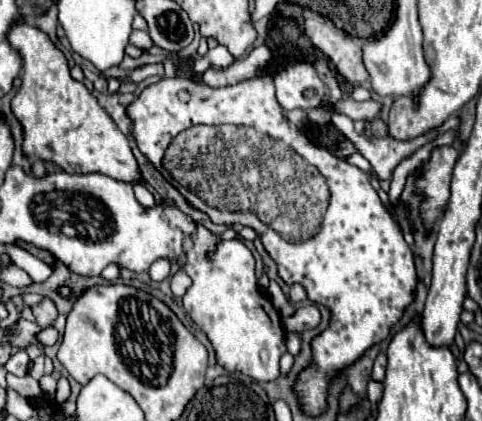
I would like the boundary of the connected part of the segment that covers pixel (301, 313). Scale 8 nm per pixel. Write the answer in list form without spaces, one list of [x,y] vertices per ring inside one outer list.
[[[305,305],[295,311],[293,317],[285,317],[283,325],[287,331],[305,331],[315,329],[321,323],[321,311],[315,305]]]

